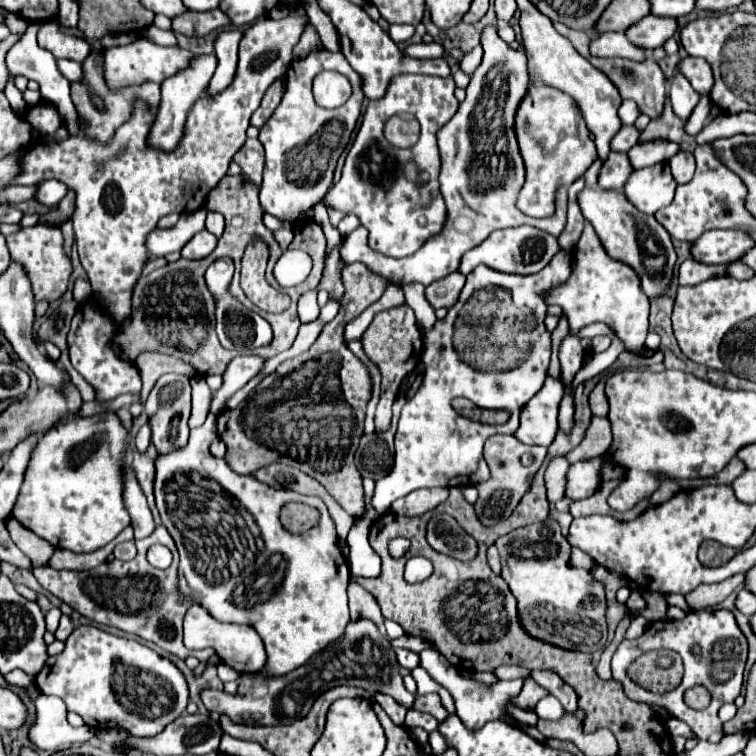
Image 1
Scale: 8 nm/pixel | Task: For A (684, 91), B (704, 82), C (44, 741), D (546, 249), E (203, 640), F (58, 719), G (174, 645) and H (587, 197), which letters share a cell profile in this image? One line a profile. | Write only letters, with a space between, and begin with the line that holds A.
A
B
C F
D
E
G
H

